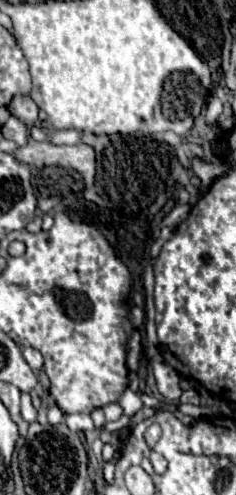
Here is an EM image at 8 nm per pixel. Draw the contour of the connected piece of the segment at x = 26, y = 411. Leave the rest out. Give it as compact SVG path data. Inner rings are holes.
M21 394L21 414L27 422L35 422L35 408L31 404L31 396L29 394Z

